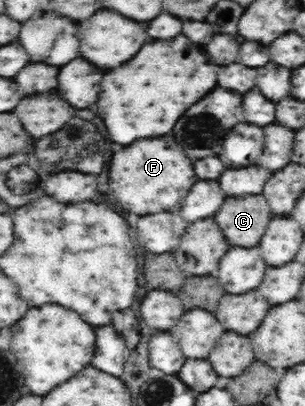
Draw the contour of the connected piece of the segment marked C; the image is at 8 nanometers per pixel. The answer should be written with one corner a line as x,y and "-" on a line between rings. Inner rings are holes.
262,194
226,198
216,212
216,222
232,246
258,246
270,220
272,210

